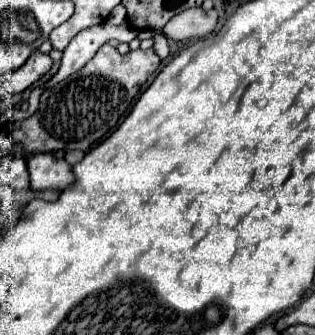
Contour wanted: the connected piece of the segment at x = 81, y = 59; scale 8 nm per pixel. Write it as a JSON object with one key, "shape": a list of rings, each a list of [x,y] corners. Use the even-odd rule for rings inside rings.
{"shape":[[[101,23],[95,27],[89,27],[85,31],[81,31],[63,51],[63,61],[61,67],[57,71],[57,75],[47,81],[47,87],[63,81],[65,77],[69,77],[71,73],[79,71],[95,53],[101,45],[105,45],[111,39],[117,41],[133,41],[139,35],[139,31],[135,31],[133,27],[129,27],[129,23],[121,23],[121,25],[111,25],[111,23]]]}

